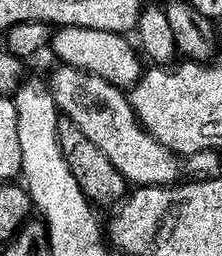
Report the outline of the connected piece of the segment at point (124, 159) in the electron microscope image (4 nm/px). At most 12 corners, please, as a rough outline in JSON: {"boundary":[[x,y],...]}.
{"boundary":[[60,66],[56,107],[129,185],[179,181],[181,157],[138,123],[125,89]]}

